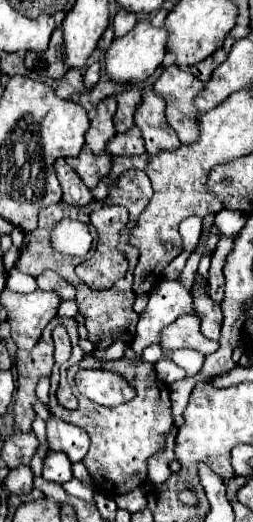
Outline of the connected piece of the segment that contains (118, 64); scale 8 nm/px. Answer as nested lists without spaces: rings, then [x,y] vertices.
[[[140,21],[128,35],[114,39],[106,51],[106,75],[110,77],[110,81],[120,85],[146,83],[166,55],[166,37],[168,35],[164,29],[152,27],[150,21]]]

